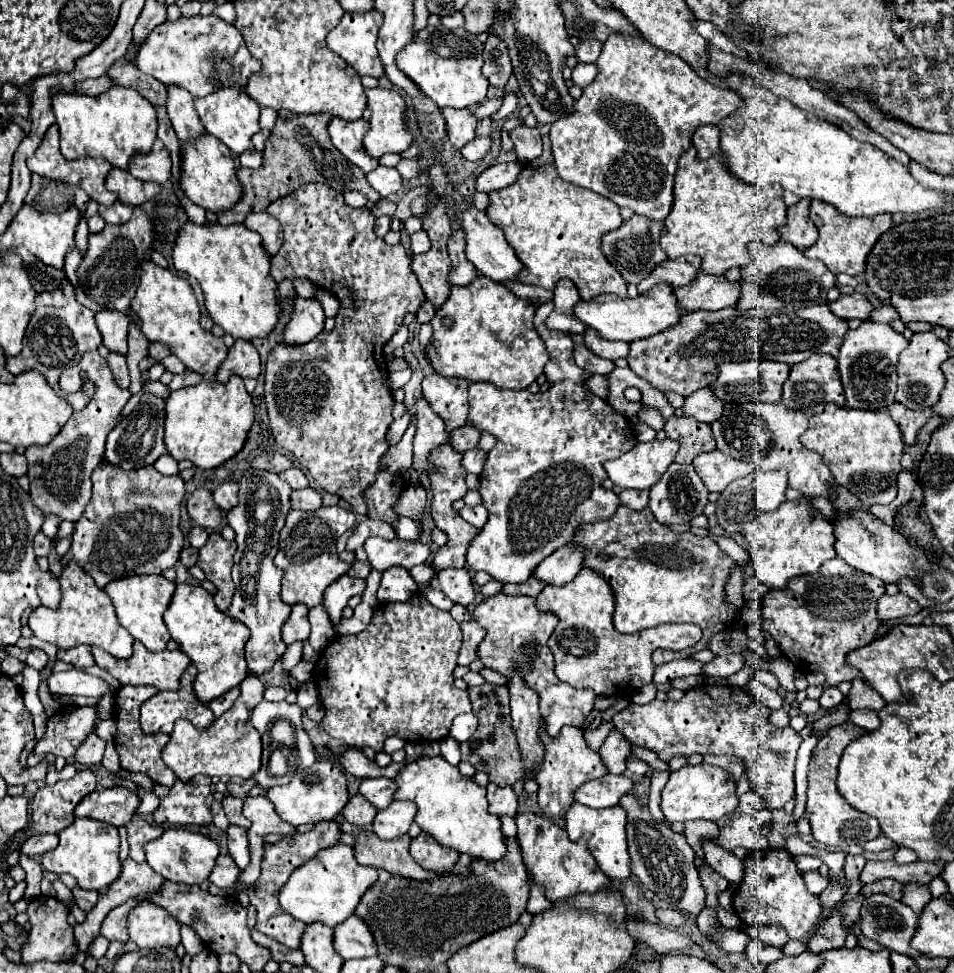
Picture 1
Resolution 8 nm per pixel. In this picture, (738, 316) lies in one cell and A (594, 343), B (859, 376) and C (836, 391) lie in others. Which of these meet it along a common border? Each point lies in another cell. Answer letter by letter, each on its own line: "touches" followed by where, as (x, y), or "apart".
A: touches (629, 350)
B: touches (842, 343)
C: touches (815, 353)

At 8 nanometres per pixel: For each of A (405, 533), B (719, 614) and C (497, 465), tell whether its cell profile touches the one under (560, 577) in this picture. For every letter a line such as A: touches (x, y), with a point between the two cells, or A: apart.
A: apart
B: touches (586, 551)
C: touches (549, 555)

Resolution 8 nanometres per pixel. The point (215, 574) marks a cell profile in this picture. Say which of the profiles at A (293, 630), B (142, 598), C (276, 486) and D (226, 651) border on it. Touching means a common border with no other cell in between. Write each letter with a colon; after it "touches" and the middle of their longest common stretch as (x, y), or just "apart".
A: apart
B: apart
C: touches (231, 576)
D: touches (217, 606)

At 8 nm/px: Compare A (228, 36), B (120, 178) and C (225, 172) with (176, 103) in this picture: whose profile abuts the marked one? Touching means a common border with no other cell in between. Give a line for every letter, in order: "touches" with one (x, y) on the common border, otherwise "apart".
A: touches (193, 103)
B: apart
C: touches (194, 139)

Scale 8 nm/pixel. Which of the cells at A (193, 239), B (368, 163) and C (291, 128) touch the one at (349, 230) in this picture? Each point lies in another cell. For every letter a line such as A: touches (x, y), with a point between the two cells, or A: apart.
A: touches (270, 271)
B: apart
C: touches (303, 185)

